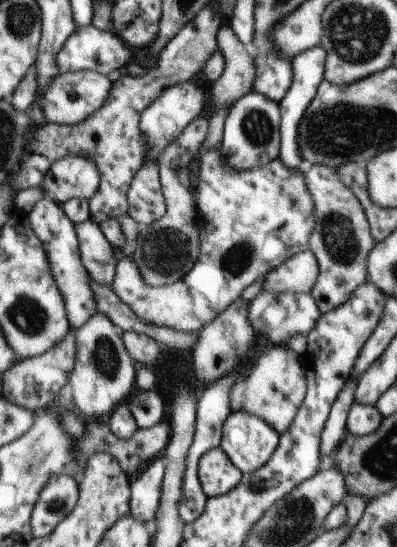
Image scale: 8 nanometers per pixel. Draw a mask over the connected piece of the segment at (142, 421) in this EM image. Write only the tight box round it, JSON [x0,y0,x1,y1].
[128,391,166,428]

